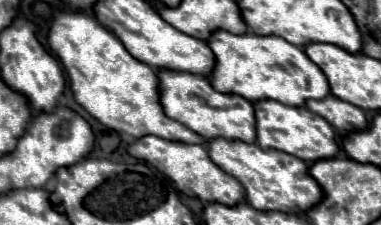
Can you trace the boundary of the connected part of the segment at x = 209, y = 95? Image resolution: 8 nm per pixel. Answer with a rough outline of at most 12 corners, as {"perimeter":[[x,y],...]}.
{"perimeter":[[158,69],[164,113],[204,139],[254,143],[254,109],[204,75]]}

